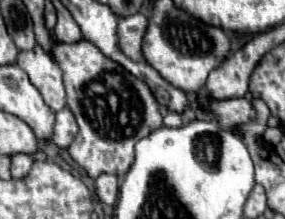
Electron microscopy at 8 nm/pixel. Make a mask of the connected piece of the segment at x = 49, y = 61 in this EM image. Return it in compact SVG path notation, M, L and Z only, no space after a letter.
M34 46L28 52L20 52L16 66L20 66L30 82L38 88L38 92L42 94L46 106L56 114L66 106L66 92L64 92L64 84L62 84L62 70L56 64L56 60L42 48L42 46Z

